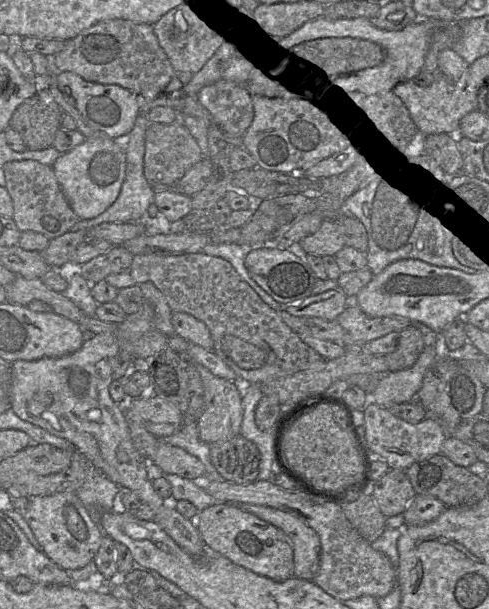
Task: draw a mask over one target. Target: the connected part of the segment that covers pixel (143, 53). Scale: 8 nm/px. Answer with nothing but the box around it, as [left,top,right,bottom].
[51,19,176,99]

